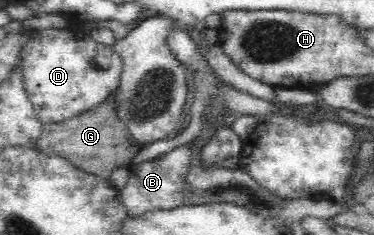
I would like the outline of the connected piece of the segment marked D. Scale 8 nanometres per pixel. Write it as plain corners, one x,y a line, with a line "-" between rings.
42,28
23,54
23,83
34,113
44,123
61,123
102,104
120,84
120,57
112,45
67,29

